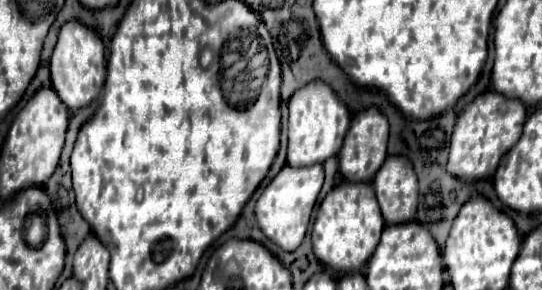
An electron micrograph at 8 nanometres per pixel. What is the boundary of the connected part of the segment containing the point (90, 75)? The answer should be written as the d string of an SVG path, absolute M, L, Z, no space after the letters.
M78 21L64 23L58 33L58 43L50 59L50 73L52 73L52 89L70 111L88 107L94 99L98 99L106 81L106 51L96 31L84 27Z

